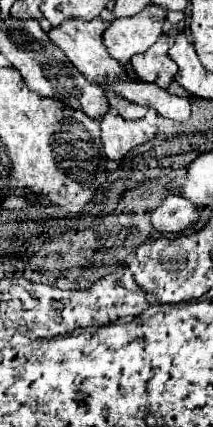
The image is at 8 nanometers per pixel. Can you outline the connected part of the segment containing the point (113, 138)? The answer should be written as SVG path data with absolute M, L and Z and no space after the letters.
M108 109L106 115L100 117L100 129L104 153L114 161L124 159L136 145L146 143L156 135L156 127L150 125L146 119L128 121L114 109Z

